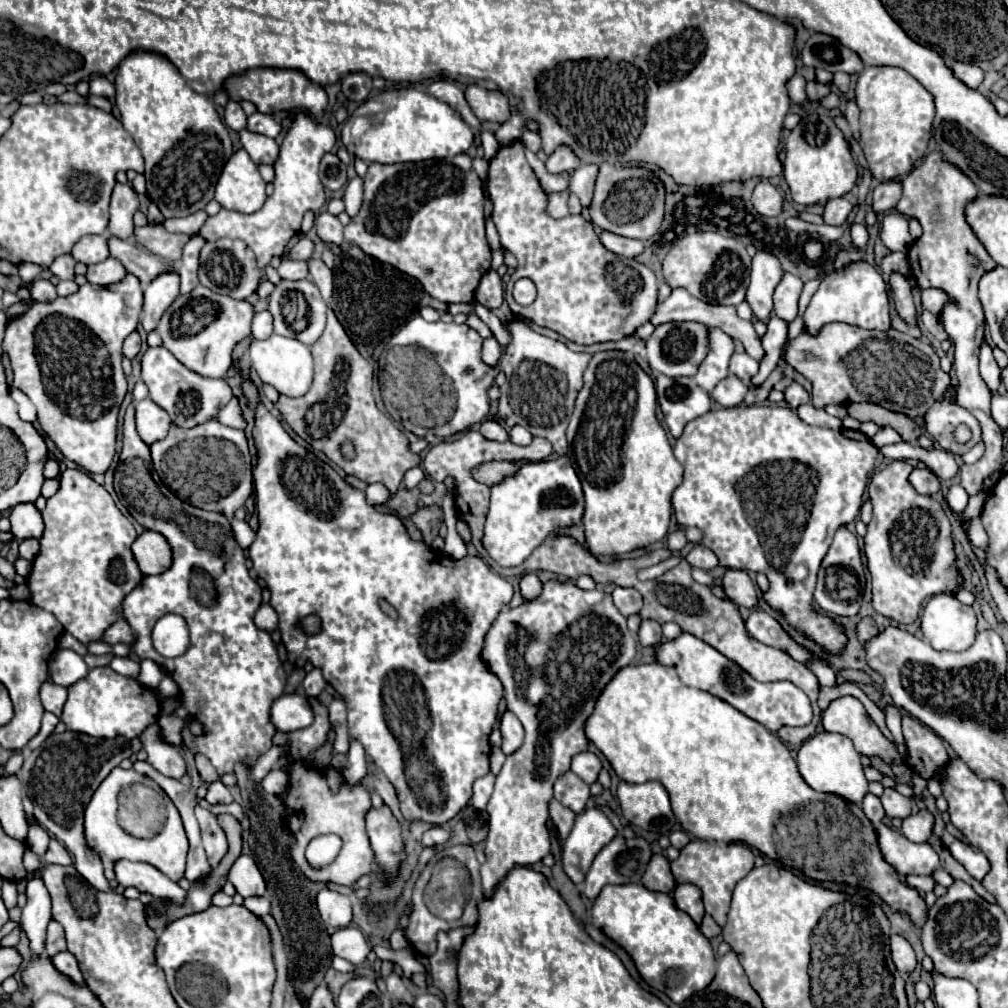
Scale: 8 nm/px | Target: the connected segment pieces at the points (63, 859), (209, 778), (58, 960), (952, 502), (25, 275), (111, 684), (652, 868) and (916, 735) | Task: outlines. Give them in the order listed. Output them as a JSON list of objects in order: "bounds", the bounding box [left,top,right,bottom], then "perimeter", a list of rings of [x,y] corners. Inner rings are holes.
[{"bounds":[43,838,73,866],"perimeter":[[[51,838],[51,840],[49,840],[47,852],[45,852],[45,856],[43,856],[43,862],[55,862],[55,864],[63,864],[63,866],[73,864],[73,862],[71,862],[69,852],[65,850],[65,846],[63,846],[63,844],[59,844],[55,838]]]},{"bounds":[195,754,217,784],"perimeter":[[[197,754],[197,756],[195,756],[195,764],[197,764],[197,772],[199,772],[199,776],[203,778],[203,782],[211,784],[211,782],[217,780],[215,768],[211,766],[211,762],[207,762],[207,758],[203,758],[203,754]]]},{"bounds":[53,950,83,982],"perimeter":[[[63,950],[59,952],[57,956],[53,956],[53,962],[55,962],[55,968],[63,974],[67,974],[73,982],[83,982],[83,974],[79,970],[79,964],[75,960],[75,956],[69,952],[69,950]]]},{"bounds":[947,486,969,514],"perimeter":[[[951,486],[951,488],[949,488],[947,504],[949,504],[949,508],[951,508],[955,514],[961,514],[961,512],[965,510],[967,500],[969,500],[969,494],[967,494],[961,486]]]},{"bounds":[18,263,53,286],"perimeter":[[[33,263],[18,265],[18,272],[24,286],[29,286],[37,278],[49,280],[53,275],[49,269],[43,269],[41,266]]]},{"bounds":[61,666,159,738],"perimeter":[[[109,666],[93,668],[89,674],[69,688],[67,702],[63,706],[61,722],[67,730],[81,732],[93,738],[135,738],[159,716],[159,698],[151,688],[139,686],[133,678],[121,676]]]},{"bounds":[641,854,675,892],"perimeter":[[[655,854],[651,862],[647,864],[647,870],[641,878],[643,886],[655,892],[673,892],[675,890],[675,878],[671,874],[671,864],[663,854]]]},{"bounds":[903,716,949,778],"perimeter":[[[905,716],[903,734],[907,742],[907,764],[917,770],[923,778],[931,778],[935,770],[949,762],[949,754],[943,746],[943,740],[919,720]]]}]

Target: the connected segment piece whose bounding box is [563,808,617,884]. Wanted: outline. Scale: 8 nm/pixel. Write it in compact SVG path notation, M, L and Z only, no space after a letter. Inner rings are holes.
M599 808L583 810L573 824L567 840L563 842L563 868L575 882L583 882L595 854L617 836L615 826Z

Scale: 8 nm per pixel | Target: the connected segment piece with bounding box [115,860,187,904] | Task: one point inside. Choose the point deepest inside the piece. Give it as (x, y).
(146, 878)

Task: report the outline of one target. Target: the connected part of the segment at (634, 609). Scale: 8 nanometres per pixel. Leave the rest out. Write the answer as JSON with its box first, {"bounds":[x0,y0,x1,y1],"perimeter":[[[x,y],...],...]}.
{"bounds":[613,586,643,616],"perimeter":[[[617,586],[613,590],[613,602],[615,606],[619,608],[619,612],[623,616],[631,616],[631,614],[639,614],[641,606],[643,606],[643,600],[641,600],[641,594],[635,590],[635,588],[621,588]]]}

